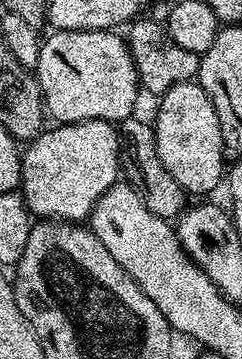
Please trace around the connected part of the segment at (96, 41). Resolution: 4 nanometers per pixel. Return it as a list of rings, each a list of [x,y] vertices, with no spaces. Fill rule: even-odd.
[[[57,31],[48,34],[41,42],[41,57],[33,68],[43,94],[46,114],[55,118],[56,124],[80,123],[86,119],[103,119],[106,123],[118,124],[136,114],[135,102],[141,96],[139,74],[133,65],[124,36],[110,31]]]

